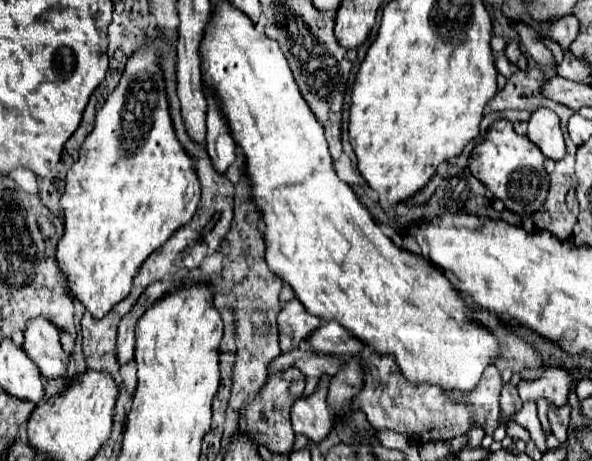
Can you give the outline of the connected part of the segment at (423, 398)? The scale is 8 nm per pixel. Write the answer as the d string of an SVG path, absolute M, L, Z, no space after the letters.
M370 354L362 360L366 370L366 386L362 394L354 398L354 406L360 408L368 422L376 430L394 430L414 438L414 442L450 442L462 436L470 422L478 422L488 436L498 428L500 418L500 393L503 381L496 366L486 368L478 386L466 394L466 402L450 402L444 390L434 384L410 384L402 374L398 374L392 358L380 358L380 354Z

